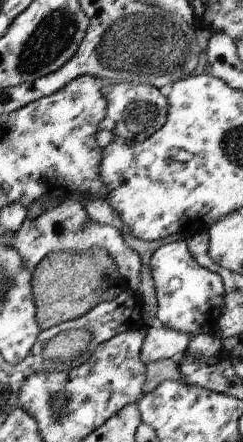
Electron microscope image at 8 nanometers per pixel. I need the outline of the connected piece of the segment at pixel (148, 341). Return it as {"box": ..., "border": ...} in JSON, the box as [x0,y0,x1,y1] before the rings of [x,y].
{"box":[141,324,190,362],"border":[[[154,324],[146,328],[141,343],[141,362],[148,362],[182,355],[189,344],[190,335]]]}

